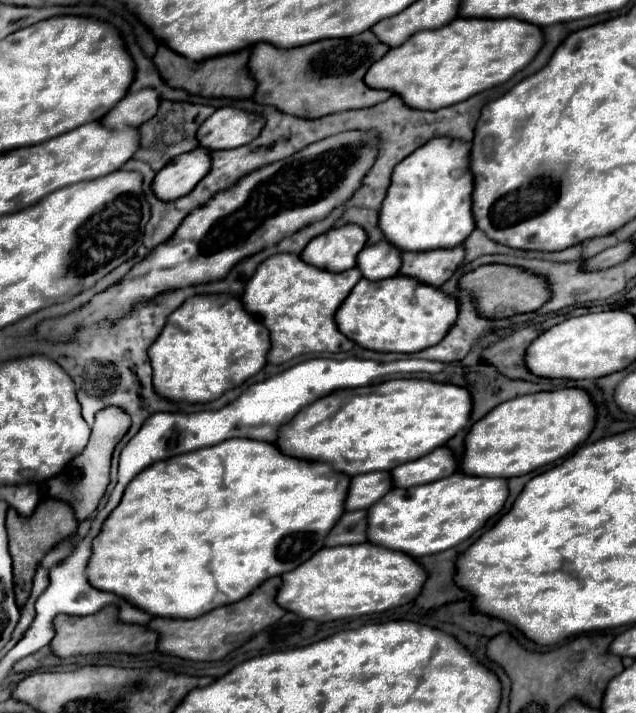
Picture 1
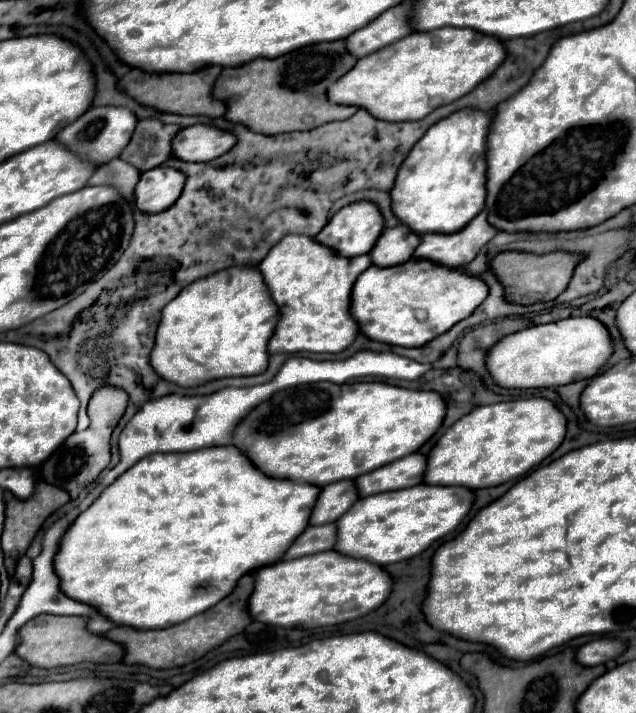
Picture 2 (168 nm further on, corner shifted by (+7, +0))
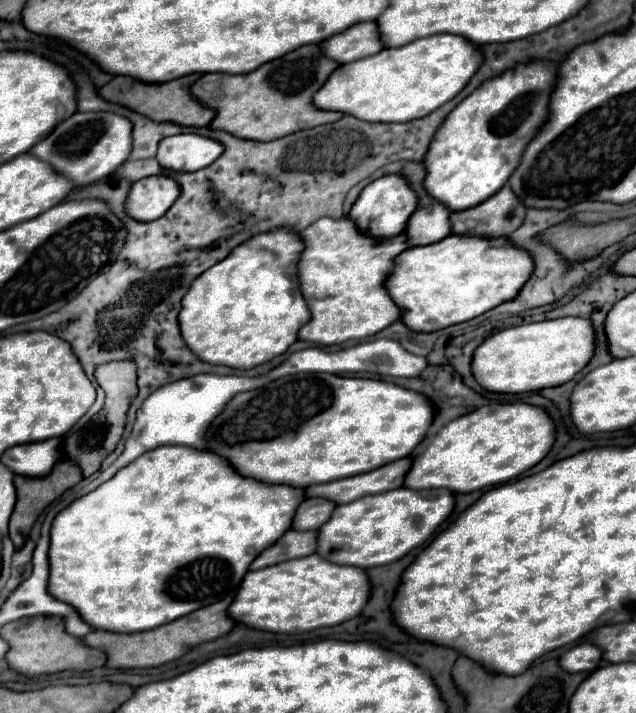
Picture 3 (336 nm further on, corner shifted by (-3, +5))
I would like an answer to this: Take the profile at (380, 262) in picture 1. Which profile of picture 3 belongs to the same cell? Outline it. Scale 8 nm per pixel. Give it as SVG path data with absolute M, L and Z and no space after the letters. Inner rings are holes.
M432 203L428 207L420 207L414 211L406 225L406 233L410 243L416 245L430 245L450 235L450 211L442 203Z

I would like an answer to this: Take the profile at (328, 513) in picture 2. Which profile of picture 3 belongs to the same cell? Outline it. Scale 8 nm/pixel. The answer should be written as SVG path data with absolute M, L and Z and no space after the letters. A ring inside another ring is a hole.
M304 499L300 507L296 509L296 515L292 519L294 531L316 531L320 525L324 525L336 505L328 499Z

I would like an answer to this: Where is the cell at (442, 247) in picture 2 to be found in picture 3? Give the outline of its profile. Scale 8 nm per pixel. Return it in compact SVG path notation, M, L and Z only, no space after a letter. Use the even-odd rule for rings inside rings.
M504 185L496 195L492 195L492 199L486 199L476 207L452 213L450 221L452 233L476 233L480 237L498 237L516 231L522 225L524 215L524 203L520 203L514 191Z

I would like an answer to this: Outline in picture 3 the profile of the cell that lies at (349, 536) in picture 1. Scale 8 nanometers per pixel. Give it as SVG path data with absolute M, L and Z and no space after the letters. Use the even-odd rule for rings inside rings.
M286 531L274 545L264 549L250 565L250 571L264 569L290 559L306 557L316 551L316 531Z

